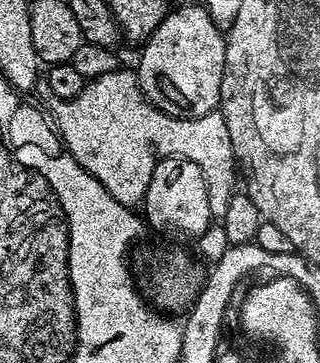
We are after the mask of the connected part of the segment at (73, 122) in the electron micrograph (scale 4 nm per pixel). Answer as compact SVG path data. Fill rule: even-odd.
M123 66L115 72L88 79L81 94L72 100L62 100L48 91L42 95L42 103L64 148L117 202L128 206L144 203L158 153L160 157L180 156L195 162L204 175L213 216L221 218L225 214L229 198L237 191L237 165L233 142L229 142L229 126L225 126L222 111L210 112L196 120L166 116L145 98L138 75L134 71L126 72Z

